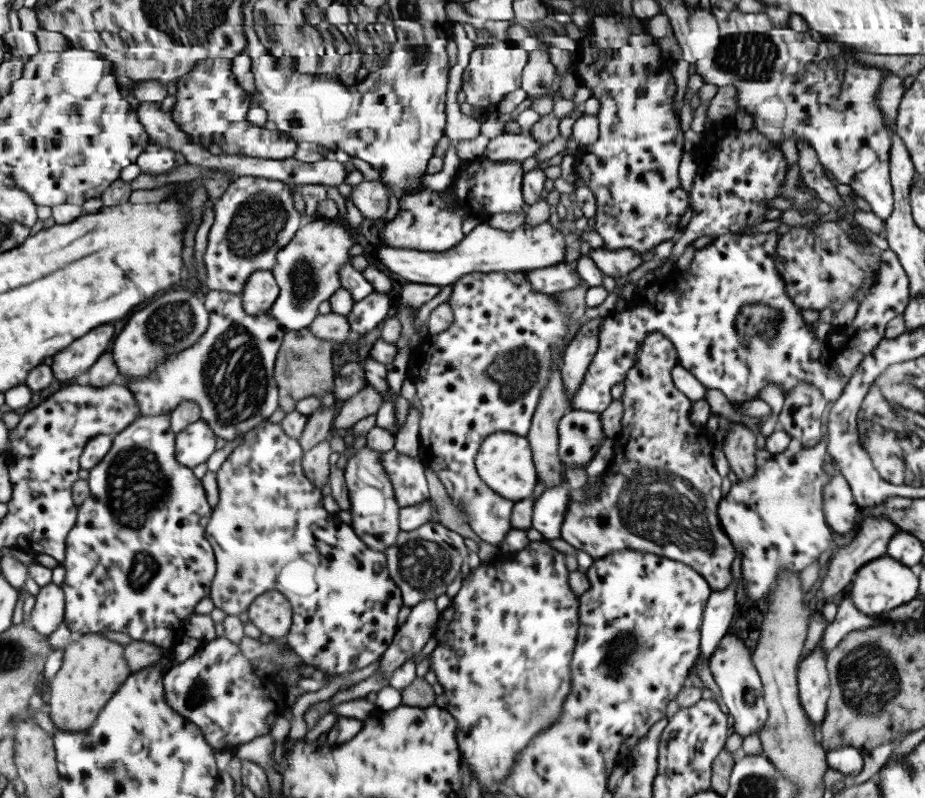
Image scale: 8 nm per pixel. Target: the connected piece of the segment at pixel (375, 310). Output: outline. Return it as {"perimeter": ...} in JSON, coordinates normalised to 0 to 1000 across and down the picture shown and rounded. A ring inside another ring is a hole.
{"perimeter":[[[403,365],[395,373],[383,377],[378,390],[374,393],[376,407],[388,421],[392,421],[415,401],[421,382],[417,367]]]}

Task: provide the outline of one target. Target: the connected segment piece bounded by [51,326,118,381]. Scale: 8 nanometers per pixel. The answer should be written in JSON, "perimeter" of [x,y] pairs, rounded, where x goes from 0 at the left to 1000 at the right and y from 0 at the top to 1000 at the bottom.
{"perimeter":[[[107,409],[101,419],[79,429],[70,444],[62,444],[57,454],[57,466],[64,477],[79,476],[85,469],[92,469],[109,449],[109,445],[123,431],[126,421],[124,409]]]}

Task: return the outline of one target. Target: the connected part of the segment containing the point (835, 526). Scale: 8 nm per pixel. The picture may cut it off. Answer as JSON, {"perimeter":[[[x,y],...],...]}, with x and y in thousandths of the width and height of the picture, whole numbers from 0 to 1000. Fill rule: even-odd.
{"perimeter":[[[906,591],[889,612],[889,643],[892,657],[905,669],[924,663],[928,655],[928,634],[916,603]]]}

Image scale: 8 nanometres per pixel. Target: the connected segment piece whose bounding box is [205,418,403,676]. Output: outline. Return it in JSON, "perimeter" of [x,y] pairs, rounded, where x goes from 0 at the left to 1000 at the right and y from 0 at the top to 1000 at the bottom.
{"perimeter":[[[289,524],[283,526],[278,534],[262,544],[262,553],[252,560],[246,573],[238,581],[238,585],[231,591],[234,594],[234,610],[236,614],[235,632],[228,638],[226,657],[222,662],[222,677],[228,682],[232,701],[232,719],[227,733],[227,742],[224,749],[228,756],[241,766],[243,771],[257,772],[258,767],[267,766],[267,762],[274,752],[284,744],[288,739],[297,739],[302,742],[309,753],[312,754],[316,766],[315,786],[311,794],[305,799],[310,805],[316,817],[330,833],[335,833],[345,841],[350,841],[360,847],[375,845],[384,838],[390,838],[408,827],[413,822],[426,802],[427,792],[431,782],[429,781],[429,768],[436,759],[434,743],[424,724],[421,724],[417,713],[417,699],[414,692],[401,689],[390,679],[382,667],[378,658],[371,655],[363,649],[362,644],[357,644],[347,633],[347,615],[337,604],[330,599],[324,585],[324,576],[329,566],[325,564],[321,550],[312,549],[304,539],[299,530],[292,530]]]}

